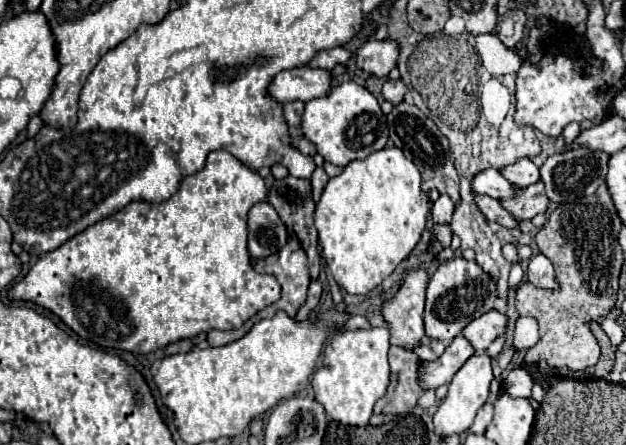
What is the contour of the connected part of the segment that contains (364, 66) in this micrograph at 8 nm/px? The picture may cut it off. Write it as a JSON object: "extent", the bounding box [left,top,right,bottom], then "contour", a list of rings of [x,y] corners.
{"extent":[354,41,398,77],"contour":[[[366,41],[362,47],[358,47],[354,59],[356,67],[374,75],[374,77],[388,77],[388,73],[394,69],[398,57],[398,43],[394,41]]]}

